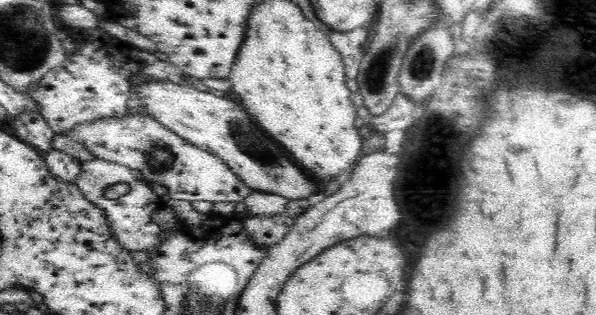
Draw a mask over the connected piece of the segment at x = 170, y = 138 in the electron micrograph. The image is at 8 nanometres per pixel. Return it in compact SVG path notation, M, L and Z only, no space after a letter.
M148 114L121 115L117 118L97 119L79 123L71 130L58 132L85 145L96 158L118 163L135 170L142 179L164 185L168 201L176 206L180 202L232 201L241 207L251 190L232 168L217 155L200 149L176 135Z

